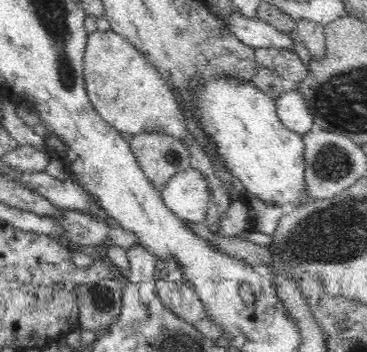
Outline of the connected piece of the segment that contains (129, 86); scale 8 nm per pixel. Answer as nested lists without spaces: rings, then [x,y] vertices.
[[[96,29],[87,37],[84,52],[84,81],[94,109],[107,124],[123,136],[155,131],[183,139],[189,145],[191,167],[201,171],[205,176],[210,191],[207,218],[204,221],[205,230],[218,235],[221,218],[229,210],[230,196],[216,176],[211,159],[187,129],[187,121],[181,113],[181,106],[157,68],[123,35],[112,30]]]

